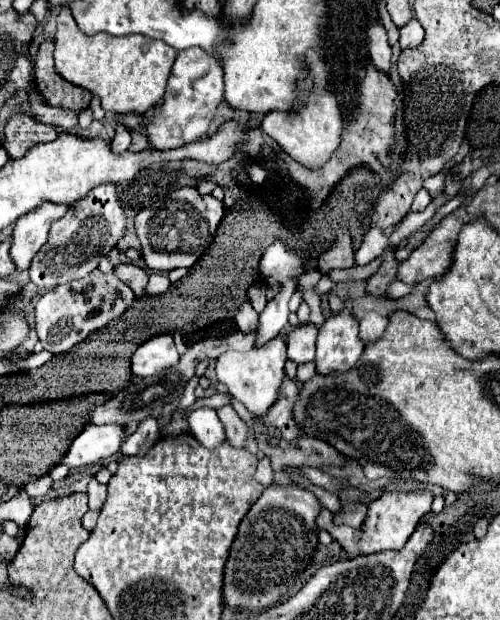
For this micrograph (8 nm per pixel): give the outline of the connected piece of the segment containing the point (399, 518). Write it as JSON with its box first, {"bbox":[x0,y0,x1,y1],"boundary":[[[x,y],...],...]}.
{"bbox":[316,490,432,558],"boundary":[[[414,490],[414,492],[384,492],[378,500],[374,500],[368,506],[368,514],[364,524],[354,530],[350,526],[336,526],[332,524],[332,512],[328,508],[322,506],[318,518],[316,518],[316,526],[324,528],[330,532],[330,536],[348,552],[350,558],[354,556],[362,556],[362,554],[376,554],[376,552],[384,552],[384,550],[400,550],[410,534],[416,530],[416,524],[430,512],[432,506],[432,494],[428,490]]]}

